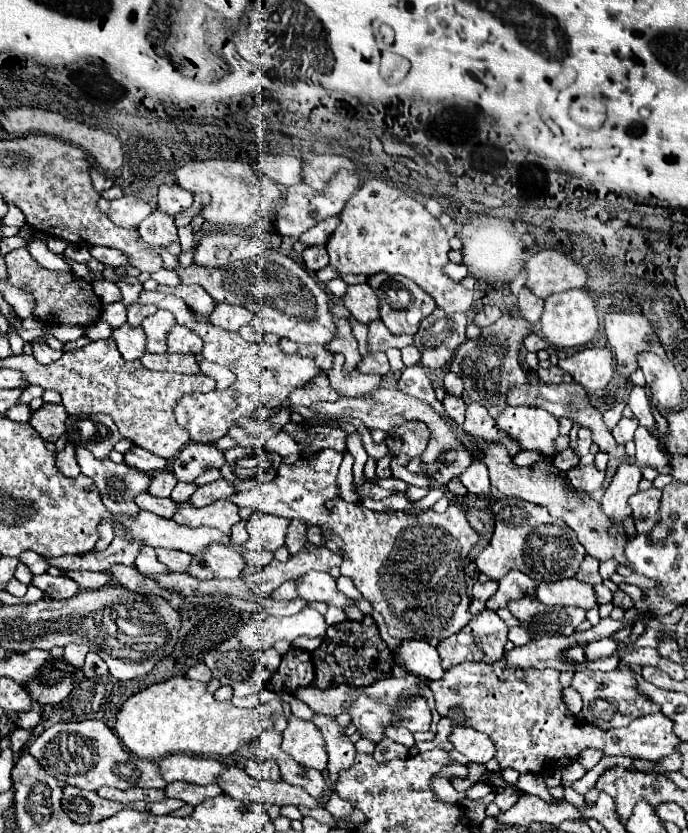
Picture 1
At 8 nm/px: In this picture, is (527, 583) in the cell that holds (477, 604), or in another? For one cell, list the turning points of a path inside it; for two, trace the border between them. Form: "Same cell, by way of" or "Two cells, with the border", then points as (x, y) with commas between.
Two cells, with the border (485, 608), (486, 601), (488, 601), (488, 599), (490, 599), (490, 597), (494, 595), (494, 593), (496, 593), (497, 591), (497, 580)

